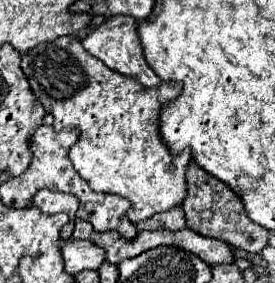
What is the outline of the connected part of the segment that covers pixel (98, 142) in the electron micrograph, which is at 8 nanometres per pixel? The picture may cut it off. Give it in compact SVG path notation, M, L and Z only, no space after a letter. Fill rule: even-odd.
M58 37L56 41L36 45L34 49L22 53L22 69L30 77L30 85L36 97L42 101L46 111L54 115L52 127L56 131L64 129L66 125L74 125L76 129L80 129L80 139L70 149L70 161L94 191L126 197L132 203L128 211L128 219L132 223L144 221L156 213L164 213L182 205L188 193L186 169L190 163L190 153L172 157L164 147L158 131L160 109L166 101L172 101L182 93L180 82L162 82L162 85L152 89L142 87L140 81L120 75L106 67L100 59L88 55L78 37Z

